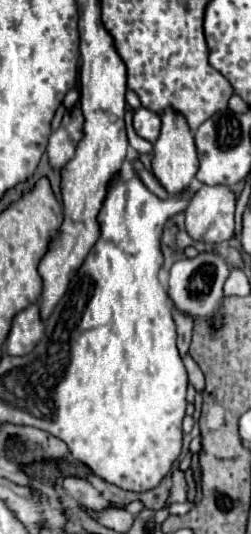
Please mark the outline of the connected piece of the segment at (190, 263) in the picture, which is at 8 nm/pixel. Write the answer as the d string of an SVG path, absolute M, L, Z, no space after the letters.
M199 254L197 258L185 258L185 260L177 260L173 264L173 268L169 270L171 278L169 278L169 294L171 300L175 304L177 310L189 314L189 316L203 316L203 318L213 318L213 312L217 310L217 304L223 296L223 282L229 274L229 266L225 264L225 260L215 254Z

